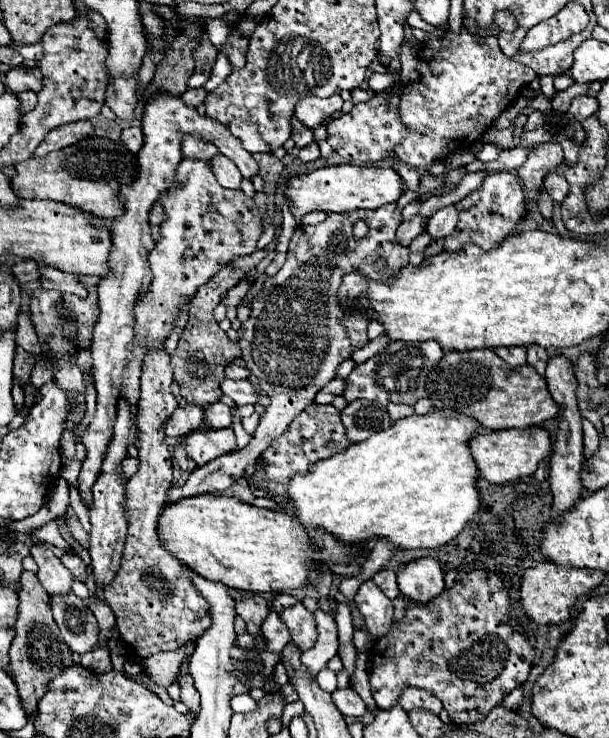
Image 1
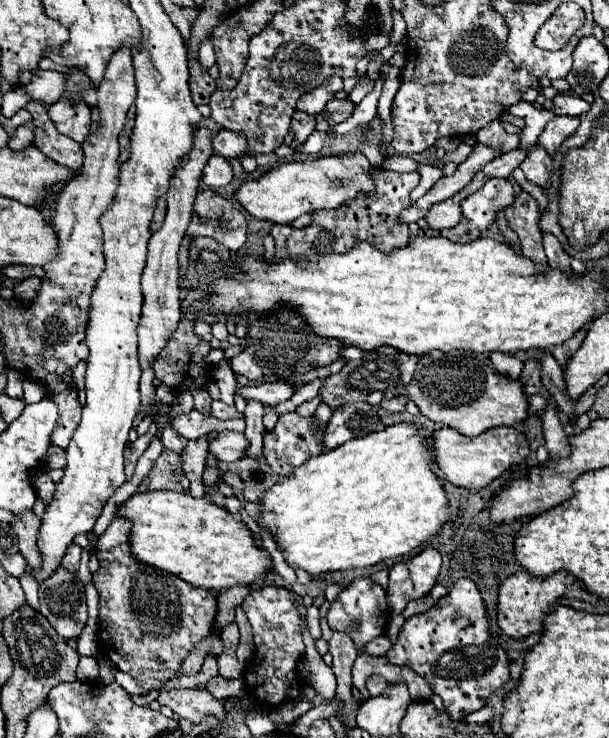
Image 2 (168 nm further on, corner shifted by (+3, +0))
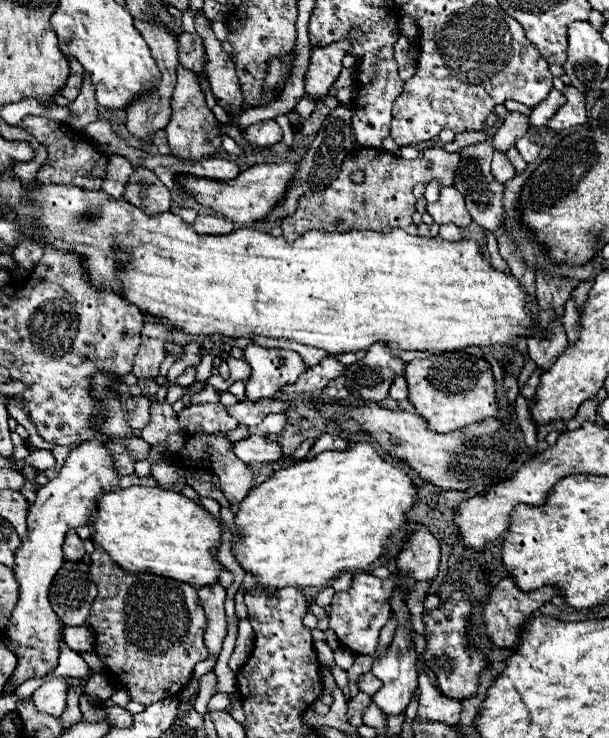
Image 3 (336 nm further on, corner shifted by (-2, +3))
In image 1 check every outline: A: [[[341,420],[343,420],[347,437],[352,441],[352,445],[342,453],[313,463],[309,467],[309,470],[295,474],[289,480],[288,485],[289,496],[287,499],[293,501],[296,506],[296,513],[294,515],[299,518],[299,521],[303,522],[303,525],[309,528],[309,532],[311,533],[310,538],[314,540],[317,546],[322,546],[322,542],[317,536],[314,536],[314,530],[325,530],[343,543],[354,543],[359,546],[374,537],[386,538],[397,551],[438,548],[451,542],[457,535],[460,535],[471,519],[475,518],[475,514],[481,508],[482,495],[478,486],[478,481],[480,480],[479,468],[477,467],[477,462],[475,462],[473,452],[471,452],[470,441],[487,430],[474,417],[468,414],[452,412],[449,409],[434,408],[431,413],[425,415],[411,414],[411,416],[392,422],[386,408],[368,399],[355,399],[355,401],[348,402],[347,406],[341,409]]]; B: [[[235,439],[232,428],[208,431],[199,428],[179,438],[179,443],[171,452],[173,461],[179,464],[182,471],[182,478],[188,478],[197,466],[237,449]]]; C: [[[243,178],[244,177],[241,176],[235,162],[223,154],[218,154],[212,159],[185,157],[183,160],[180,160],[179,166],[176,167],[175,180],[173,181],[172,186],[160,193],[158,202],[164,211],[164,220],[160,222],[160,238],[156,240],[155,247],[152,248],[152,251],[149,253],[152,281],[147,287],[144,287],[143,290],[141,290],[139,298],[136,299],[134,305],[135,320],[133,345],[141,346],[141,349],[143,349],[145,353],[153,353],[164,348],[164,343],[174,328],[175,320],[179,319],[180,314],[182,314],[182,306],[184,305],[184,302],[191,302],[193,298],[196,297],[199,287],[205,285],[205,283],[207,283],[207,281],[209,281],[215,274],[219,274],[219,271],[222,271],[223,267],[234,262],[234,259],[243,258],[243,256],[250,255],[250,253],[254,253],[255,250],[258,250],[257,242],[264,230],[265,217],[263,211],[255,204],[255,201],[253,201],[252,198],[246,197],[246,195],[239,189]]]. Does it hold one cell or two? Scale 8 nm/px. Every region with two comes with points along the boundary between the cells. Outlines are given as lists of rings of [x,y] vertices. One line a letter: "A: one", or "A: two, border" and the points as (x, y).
A: two, border (392, 422), (387, 428), (377, 430), (363, 440), (352, 443)
B: two, border (177, 446), (188, 455), (198, 465)
C: two, border (212, 159), (211, 165), (214, 177), (223, 186), (239, 190)

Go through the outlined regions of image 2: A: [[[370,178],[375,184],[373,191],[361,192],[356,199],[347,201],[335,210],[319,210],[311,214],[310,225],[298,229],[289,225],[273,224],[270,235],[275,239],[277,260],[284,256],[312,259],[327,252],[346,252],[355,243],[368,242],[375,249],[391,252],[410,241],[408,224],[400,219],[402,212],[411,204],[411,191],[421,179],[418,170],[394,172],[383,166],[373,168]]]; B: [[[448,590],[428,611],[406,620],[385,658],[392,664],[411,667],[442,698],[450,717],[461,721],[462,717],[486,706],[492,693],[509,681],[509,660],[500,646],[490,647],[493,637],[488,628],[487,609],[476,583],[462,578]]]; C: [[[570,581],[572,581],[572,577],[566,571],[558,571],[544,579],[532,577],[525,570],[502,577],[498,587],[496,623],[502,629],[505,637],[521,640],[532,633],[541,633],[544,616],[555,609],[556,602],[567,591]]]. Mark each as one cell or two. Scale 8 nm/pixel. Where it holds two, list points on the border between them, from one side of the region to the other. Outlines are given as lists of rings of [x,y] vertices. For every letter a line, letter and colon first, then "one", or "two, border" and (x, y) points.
A: one
B: one
C: one

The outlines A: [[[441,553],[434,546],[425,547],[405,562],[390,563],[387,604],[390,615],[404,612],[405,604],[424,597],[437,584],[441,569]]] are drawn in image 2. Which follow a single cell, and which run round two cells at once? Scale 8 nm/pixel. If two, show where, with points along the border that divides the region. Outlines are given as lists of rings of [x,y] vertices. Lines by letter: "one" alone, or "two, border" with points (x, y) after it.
A: one

